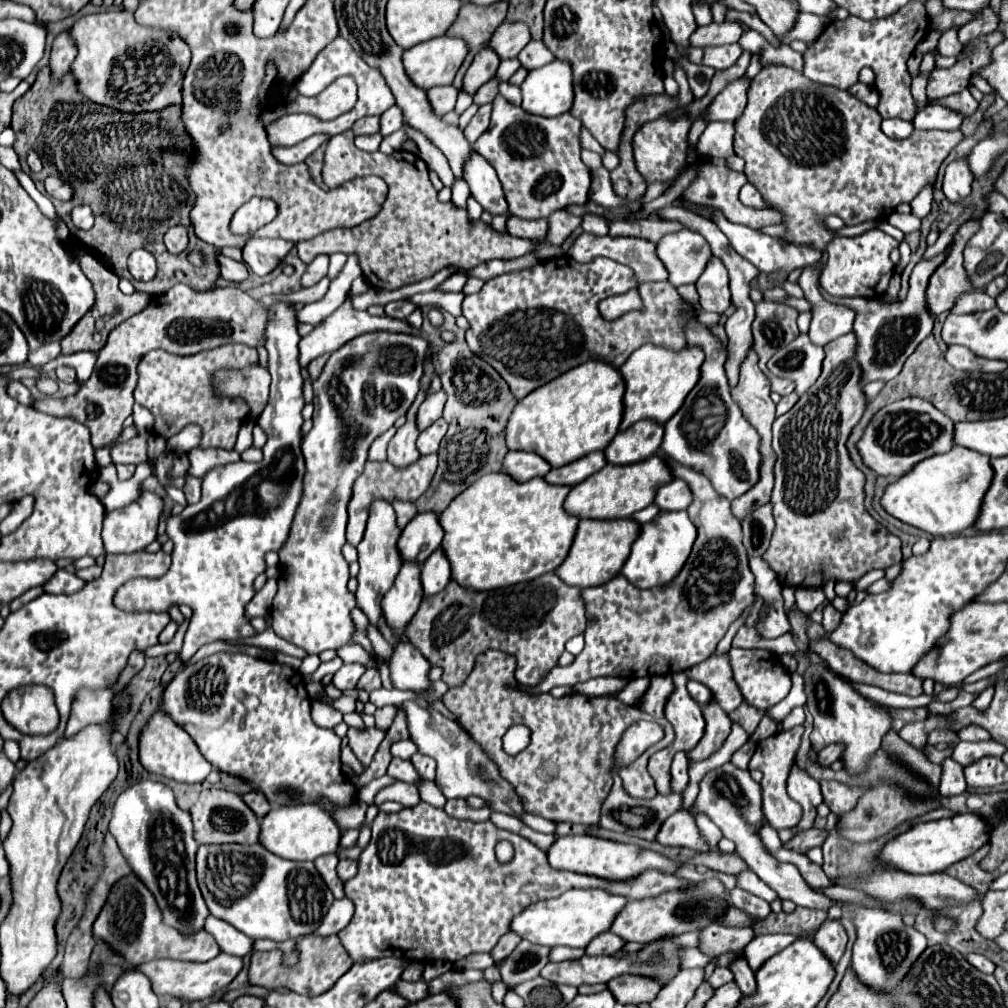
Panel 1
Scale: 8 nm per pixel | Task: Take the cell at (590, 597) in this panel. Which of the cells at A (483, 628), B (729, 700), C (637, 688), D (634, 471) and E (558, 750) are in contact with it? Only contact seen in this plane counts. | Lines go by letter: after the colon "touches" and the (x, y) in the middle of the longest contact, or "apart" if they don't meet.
A: touches (584, 611)
B: touches (699, 662)
C: touches (637, 677)
D: touches (669, 467)
E: touches (525, 692)

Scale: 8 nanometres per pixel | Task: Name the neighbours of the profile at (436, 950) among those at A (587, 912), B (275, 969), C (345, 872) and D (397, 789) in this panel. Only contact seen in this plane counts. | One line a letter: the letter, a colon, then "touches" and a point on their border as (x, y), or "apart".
A: touches (567, 891)
B: touches (345, 948)
C: touches (356, 873)
D: touches (413, 806)

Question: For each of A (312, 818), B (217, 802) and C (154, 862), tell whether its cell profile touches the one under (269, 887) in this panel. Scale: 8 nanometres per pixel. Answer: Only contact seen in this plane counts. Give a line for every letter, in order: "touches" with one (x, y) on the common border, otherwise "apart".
A: touches (281, 856)
B: touches (229, 842)
C: touches (197, 882)

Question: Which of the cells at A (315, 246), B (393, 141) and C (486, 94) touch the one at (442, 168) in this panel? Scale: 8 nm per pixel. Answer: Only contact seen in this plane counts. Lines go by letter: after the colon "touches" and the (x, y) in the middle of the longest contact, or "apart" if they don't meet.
A: touches (423, 160)
B: touches (406, 132)
C: apart

